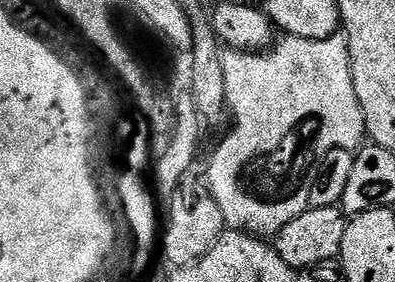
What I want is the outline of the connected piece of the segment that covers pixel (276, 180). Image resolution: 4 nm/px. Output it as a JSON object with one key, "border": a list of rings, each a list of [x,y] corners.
{"border":[[[339,33],[328,37],[324,41],[308,41],[307,39],[292,39],[282,37],[277,40],[269,49],[260,52],[248,50],[235,51],[226,49],[221,52],[222,64],[224,65],[224,89],[226,90],[226,107],[234,114],[234,128],[222,139],[222,144],[214,151],[214,156],[210,159],[210,175],[208,174],[208,186],[212,197],[216,197],[216,205],[220,205],[223,224],[229,230],[242,231],[246,235],[255,237],[277,236],[288,221],[300,217],[310,207],[310,190],[312,189],[312,177],[316,169],[320,166],[320,157],[328,153],[334,147],[339,147],[345,151],[357,152],[363,146],[366,134],[366,118],[360,109],[360,101],[356,97],[356,89],[352,81],[350,72],[350,50],[346,44],[345,34]]]}

